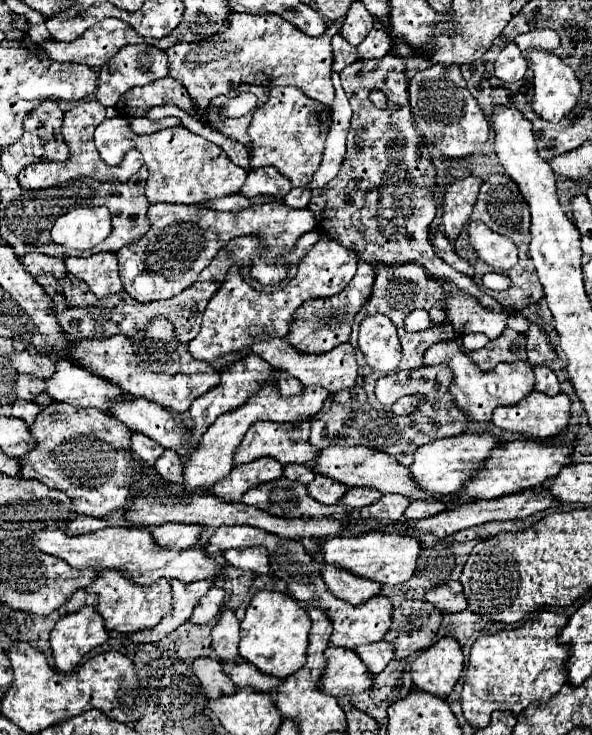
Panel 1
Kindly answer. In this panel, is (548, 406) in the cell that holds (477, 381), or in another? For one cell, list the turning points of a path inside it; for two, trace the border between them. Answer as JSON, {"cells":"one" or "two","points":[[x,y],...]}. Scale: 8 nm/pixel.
{"cells":"two","points":[[491,422],[494,410],[497,407],[519,403],[525,395],[534,390]]}

